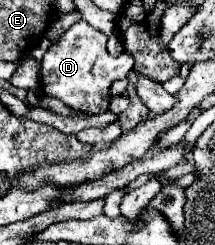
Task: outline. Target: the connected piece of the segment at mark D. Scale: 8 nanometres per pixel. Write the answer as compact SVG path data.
M76 22L58 44L50 46L42 58L42 94L48 98L58 98L64 106L84 114L106 112L110 106L110 84L118 78L126 78L134 68L134 60L128 52L110 56L106 42L108 38L88 22Z

